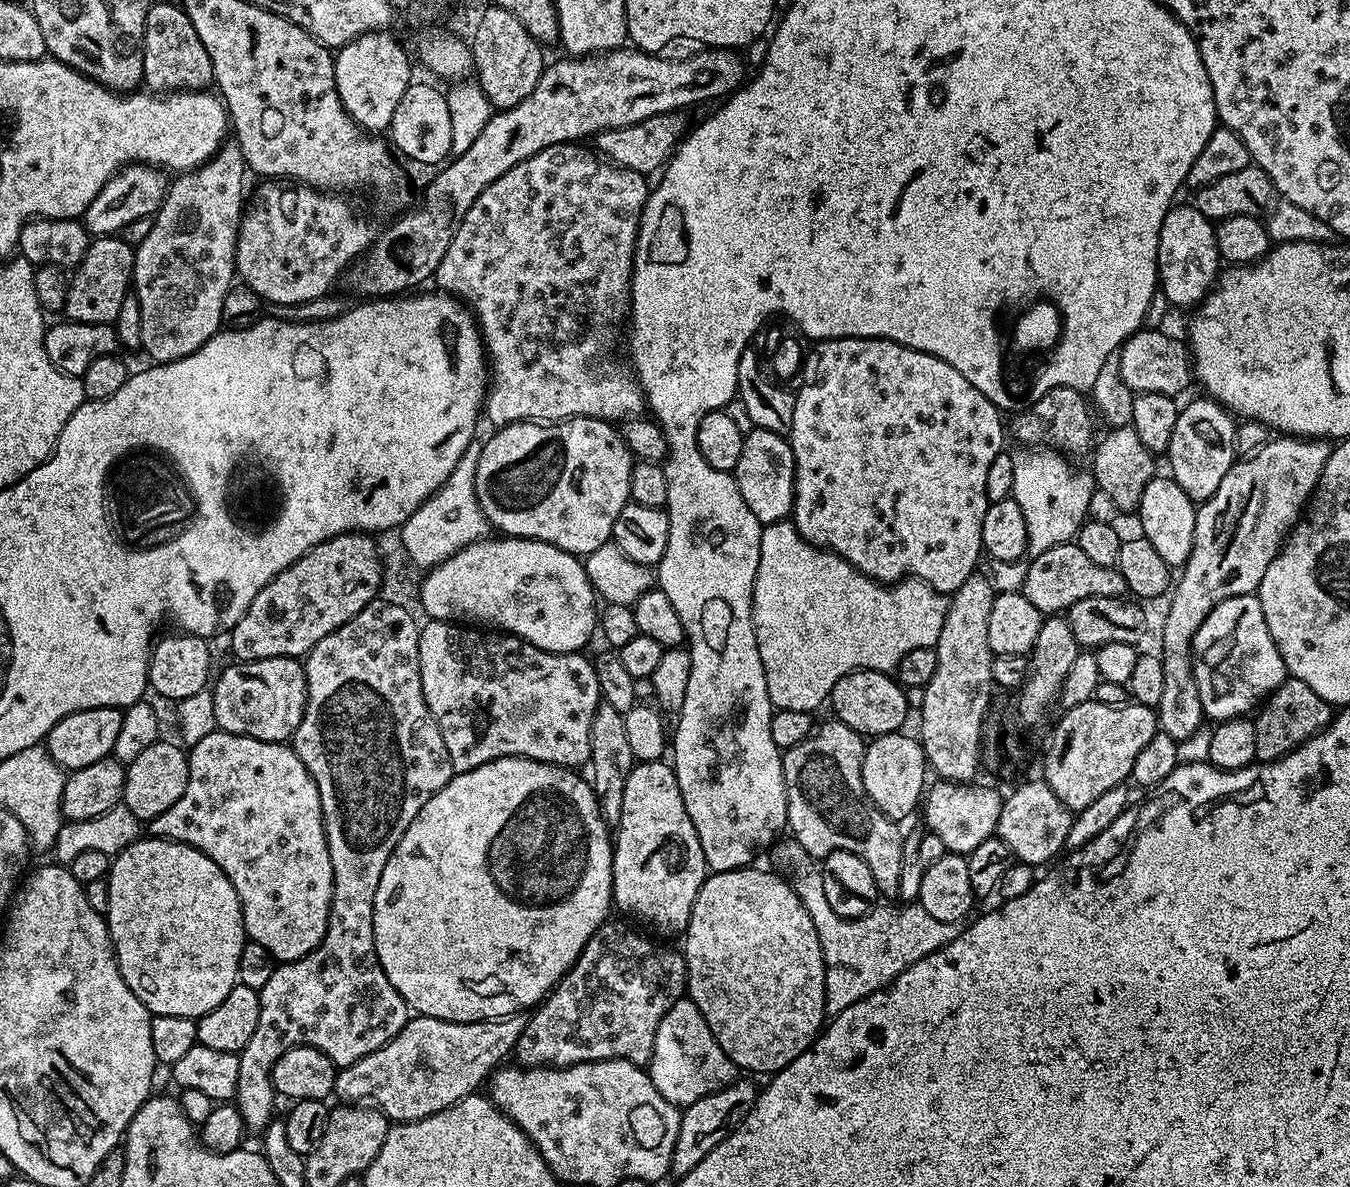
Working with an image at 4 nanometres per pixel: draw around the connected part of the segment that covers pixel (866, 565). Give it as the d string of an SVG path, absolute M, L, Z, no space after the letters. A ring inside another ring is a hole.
M843 336L837 340L821 340L815 345L816 352L810 353L808 361L802 364L804 385L794 392L796 401L790 443L796 467L796 493L790 519L806 542L810 542L815 548L837 552L871 580L891 586L905 578L911 578L926 582L935 592L953 594L977 571L976 563L982 557L982 518L986 518L990 503L986 494L986 473L990 470L990 462L994 462L994 458L1005 451L1006 424L1005 421L1004 424L1000 421L1000 409L995 408L983 392L974 390L974 386L970 386L970 382L966 382L966 378L962 378L962 374L954 370L954 366L942 362L942 358L926 354L919 347L912 347L893 340L867 336Z

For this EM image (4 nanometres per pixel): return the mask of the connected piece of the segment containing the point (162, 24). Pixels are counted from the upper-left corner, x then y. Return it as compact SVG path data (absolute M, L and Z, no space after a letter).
M153 3L149 7L144 27L143 83L156 94L204 90L213 83L210 54L206 54L194 22L190 22L179 3Z

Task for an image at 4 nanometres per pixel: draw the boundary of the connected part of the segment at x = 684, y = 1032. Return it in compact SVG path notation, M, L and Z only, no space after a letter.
M687 998L674 1002L674 1006L666 1010L662 1022L658 1022L658 1034L654 1034L654 1050L646 1071L658 1094L677 1106L687 1106L698 1098L706 1098L706 1094L725 1088L734 1079L732 1060L722 1046L718 1046L714 1034L710 1034L710 1026L706 1026L706 1018L702 1018L698 1006Z

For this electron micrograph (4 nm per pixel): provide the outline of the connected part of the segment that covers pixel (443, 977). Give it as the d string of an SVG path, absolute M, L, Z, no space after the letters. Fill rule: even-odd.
M507 756L486 762L469 772L457 772L414 814L414 822L406 826L406 834L394 846L382 878L378 878L378 890L374 894L374 942L378 962L390 978L390 986L402 994L413 1013L430 1018L442 1018L446 1022L478 1022L497 1020L515 1012L535 1009L544 997L560 983L560 980L582 954L586 942L609 919L613 911L612 898L612 850L613 837L610 825L600 813L591 783L580 777L579 771L557 764L538 762L521 756Z

